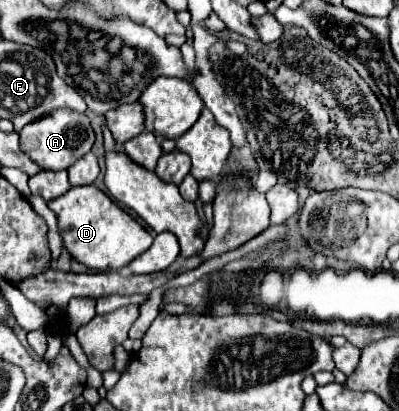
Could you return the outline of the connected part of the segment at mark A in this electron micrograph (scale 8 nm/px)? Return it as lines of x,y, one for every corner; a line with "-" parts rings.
55,110
47,116
27,124
19,132
19,136
21,136
21,150
31,160
35,160
43,170
69,168
73,162
77,162
81,156
85,156
91,150
91,144
95,142
95,132
91,134
89,118
85,114
73,112
73,110

